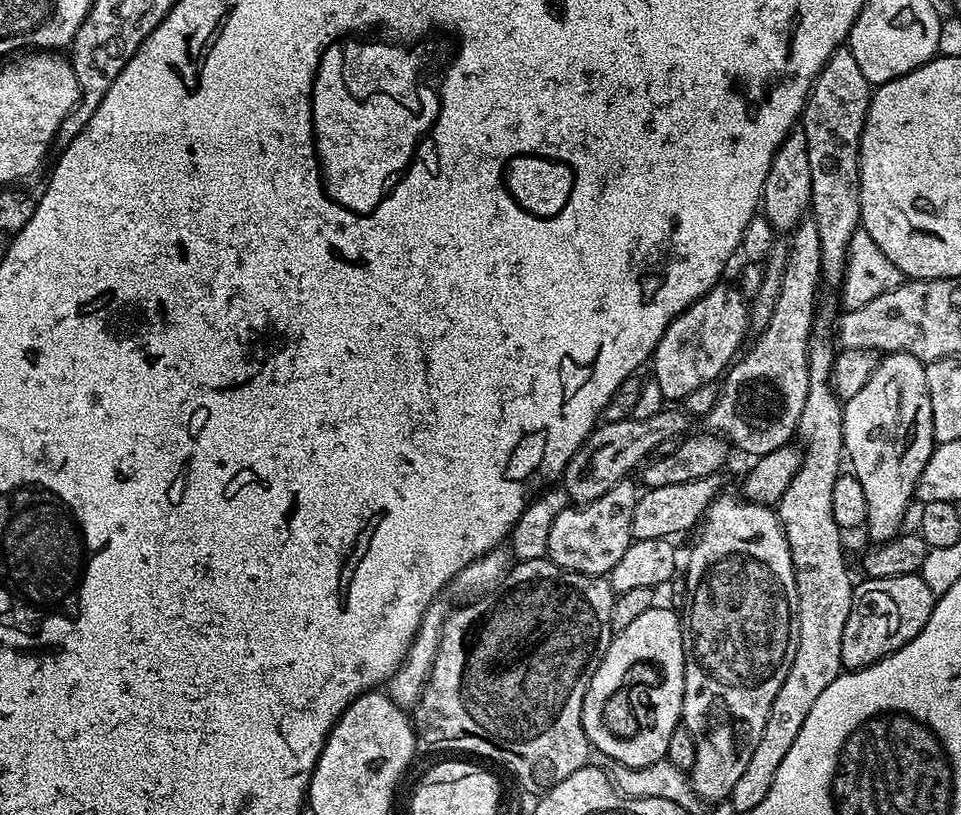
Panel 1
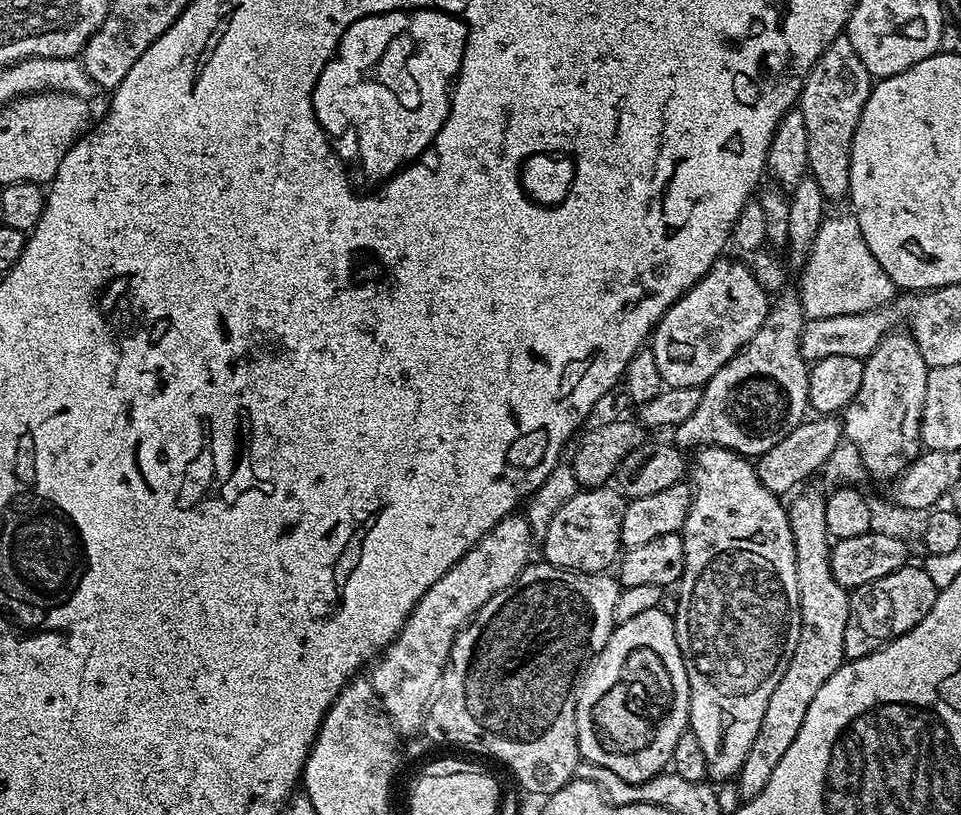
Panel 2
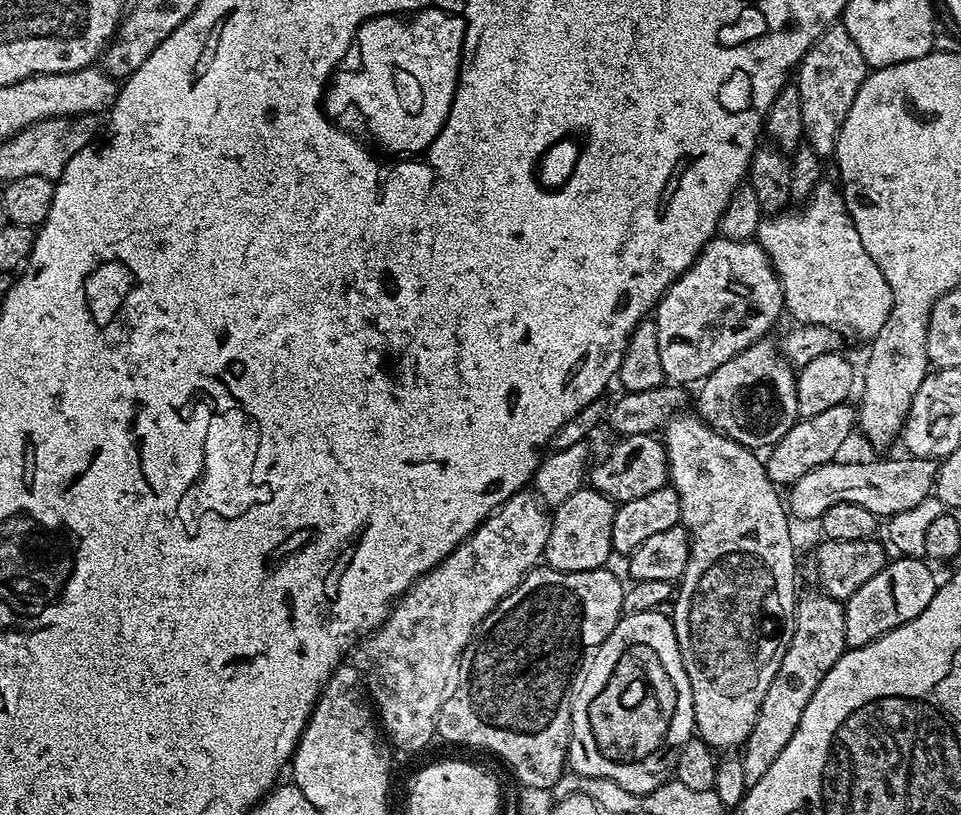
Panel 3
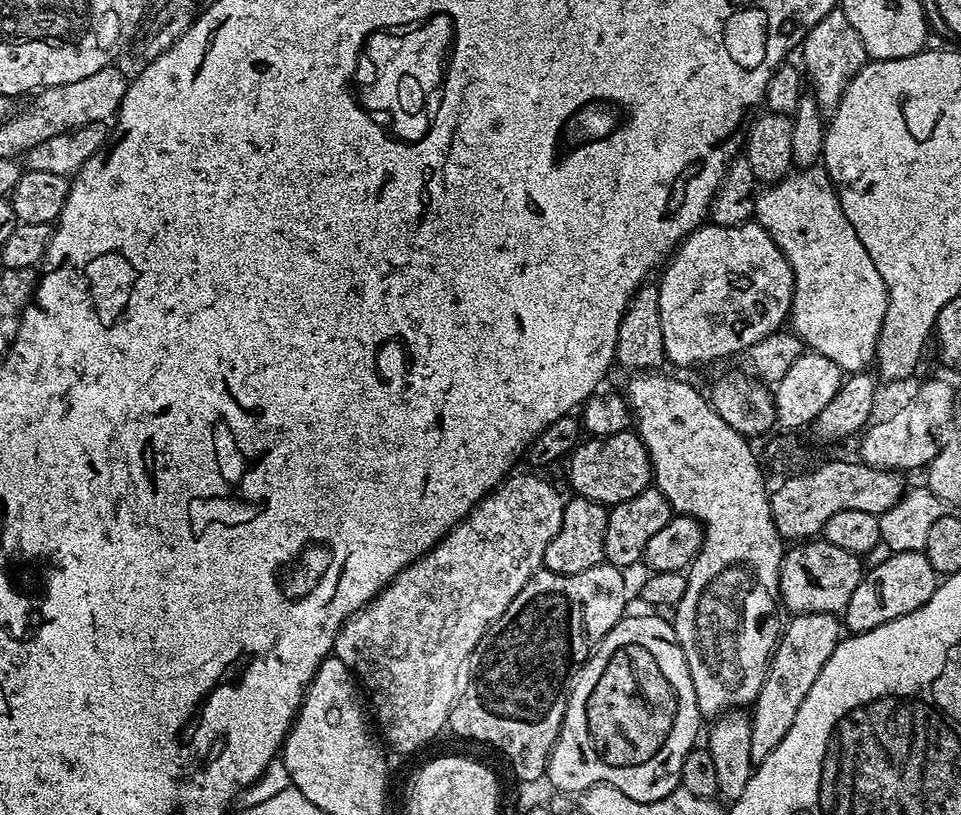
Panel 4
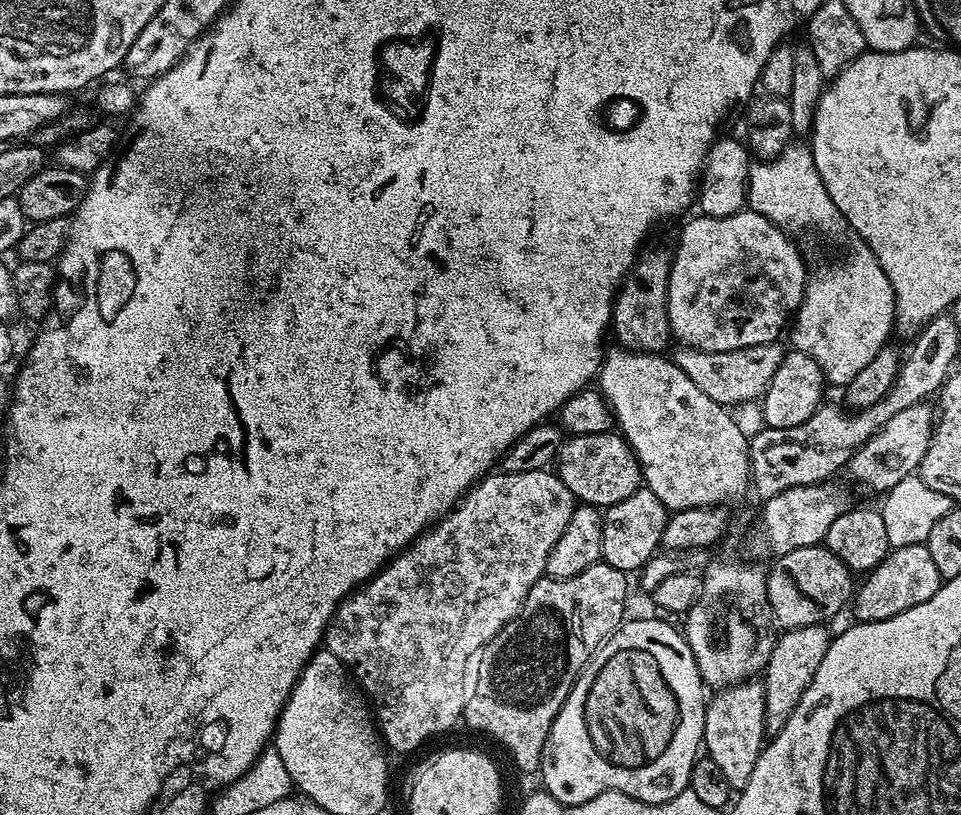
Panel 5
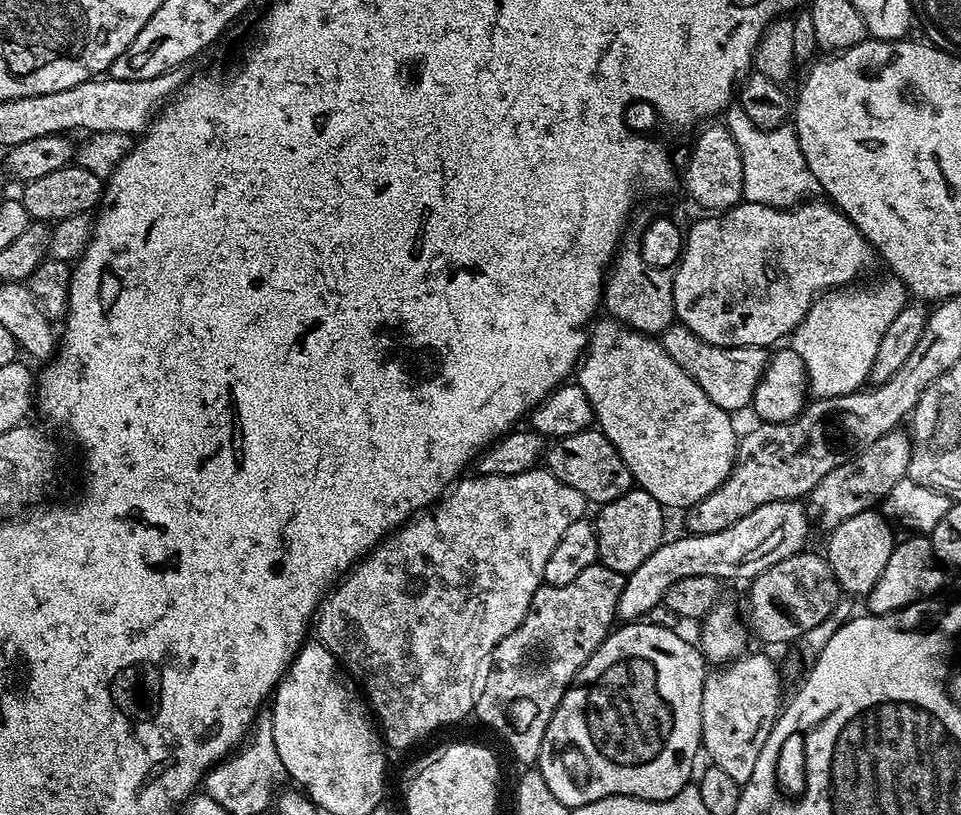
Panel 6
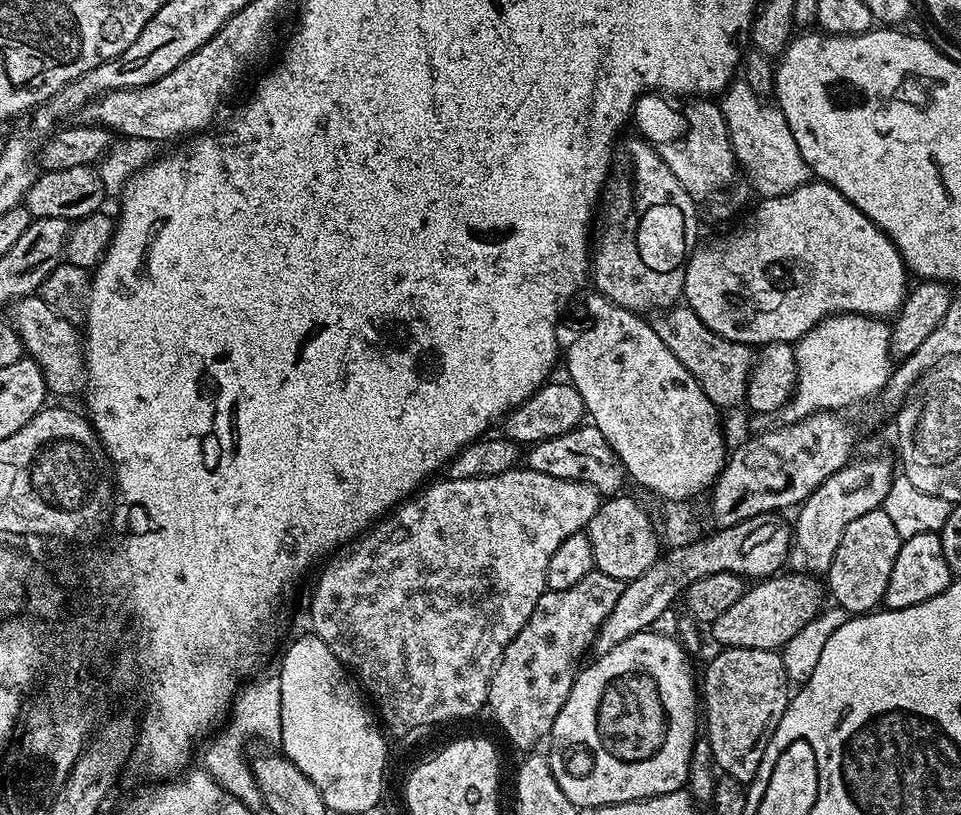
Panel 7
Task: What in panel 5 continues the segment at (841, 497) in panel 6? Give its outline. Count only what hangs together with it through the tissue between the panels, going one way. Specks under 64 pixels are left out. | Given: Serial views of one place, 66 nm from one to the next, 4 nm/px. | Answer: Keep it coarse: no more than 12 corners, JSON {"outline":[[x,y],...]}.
{"outline":[[934,408],[894,414],[850,458],[860,484],[885,494],[919,469]]}

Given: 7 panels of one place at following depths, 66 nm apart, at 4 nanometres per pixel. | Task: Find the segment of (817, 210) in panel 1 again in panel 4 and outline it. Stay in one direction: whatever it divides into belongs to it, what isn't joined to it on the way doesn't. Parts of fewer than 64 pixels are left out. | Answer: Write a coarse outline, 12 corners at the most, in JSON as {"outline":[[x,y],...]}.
{"outline":[[837,6],[806,34],[803,71],[821,113],[836,111],[869,57]]}

